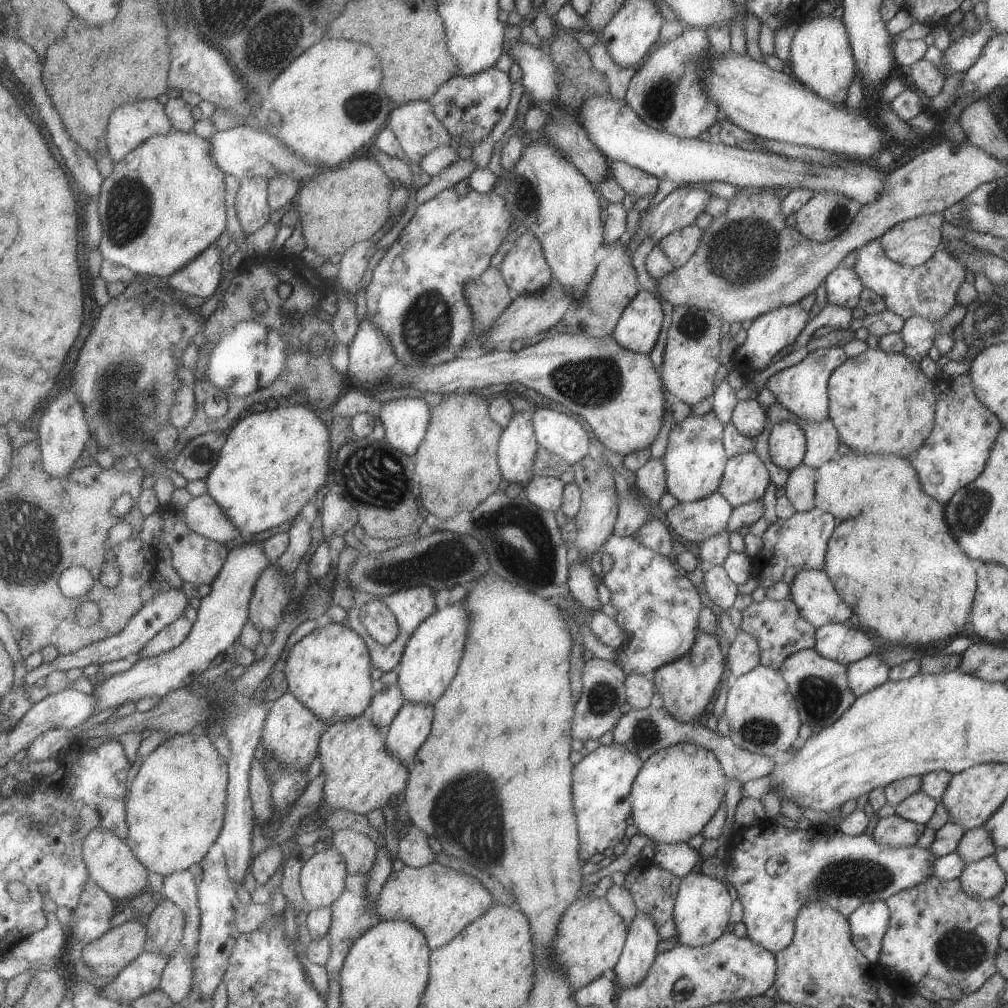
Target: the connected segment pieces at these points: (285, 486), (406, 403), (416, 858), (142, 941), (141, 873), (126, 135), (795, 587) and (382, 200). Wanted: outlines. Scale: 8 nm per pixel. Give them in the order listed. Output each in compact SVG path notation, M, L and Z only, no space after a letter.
M294 404L240 419L228 433L217 466L205 480L207 492L226 510L243 535L261 534L299 516L301 508L329 482L331 472L331 431L310 405Z
M401 397L386 402L381 407L379 417L385 428L385 438L391 443L391 446L415 458L419 446L426 440L432 417L432 407L427 404L425 397Z
M413 825L399 841L399 858L406 866L424 867L435 863L437 853L427 842L428 832Z
M129 920L93 939L83 948L81 960L101 978L117 977L145 952L148 938L145 924Z
M106 828L93 829L84 842L84 857L93 879L115 900L129 900L150 888L150 870L137 858L130 844Z
M145 99L119 106L111 116L109 130L109 154L118 163L150 138L173 132L174 126L166 105L156 99Z
M800 570L791 581L789 598L799 609L799 614L815 628L831 622L847 623L849 616L852 614L851 608L849 608L835 592L824 570Z
M373 157L345 161L337 169L302 182L295 204L301 213L307 248L327 258L344 255L358 242L371 240L389 220L394 192L395 182Z

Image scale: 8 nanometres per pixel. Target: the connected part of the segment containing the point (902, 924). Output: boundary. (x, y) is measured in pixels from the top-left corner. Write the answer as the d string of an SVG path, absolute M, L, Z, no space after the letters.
M933 876L927 877L924 881L913 885L912 887L901 889L899 892L892 894L889 898L884 900L884 903L887 905L887 908L890 910L890 917L888 920L887 928L883 933L880 951L878 954L877 964L880 965L881 974L884 978L889 978L889 980L897 980L897 982L903 982L905 978L905 986L913 986L915 992L921 995L925 1000L928 1000L930 1003L935 1004L941 998L947 998L953 1003L958 1001L962 996L966 994L975 992L987 978L989 978L993 973L997 972L996 966L994 965L994 960L996 959L996 952L999 945L997 939L999 932L1002 930L1001 921L998 916L999 902L995 899L976 899L970 896L967 896L960 887L960 882L958 879L953 879L950 881L940 881L938 878Z

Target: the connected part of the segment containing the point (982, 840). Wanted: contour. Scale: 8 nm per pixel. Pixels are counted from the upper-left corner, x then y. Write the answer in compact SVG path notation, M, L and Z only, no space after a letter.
M981 826L963 831L955 852L967 864L989 856L996 850L990 834Z

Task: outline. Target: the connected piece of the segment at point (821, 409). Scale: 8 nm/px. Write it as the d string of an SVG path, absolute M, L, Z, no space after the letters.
M827 347L809 352L799 363L782 369L770 376L764 384L765 389L771 391L775 402L783 408L793 412L797 418L809 422L819 422L828 417L828 390L829 375L847 356L843 347Z

